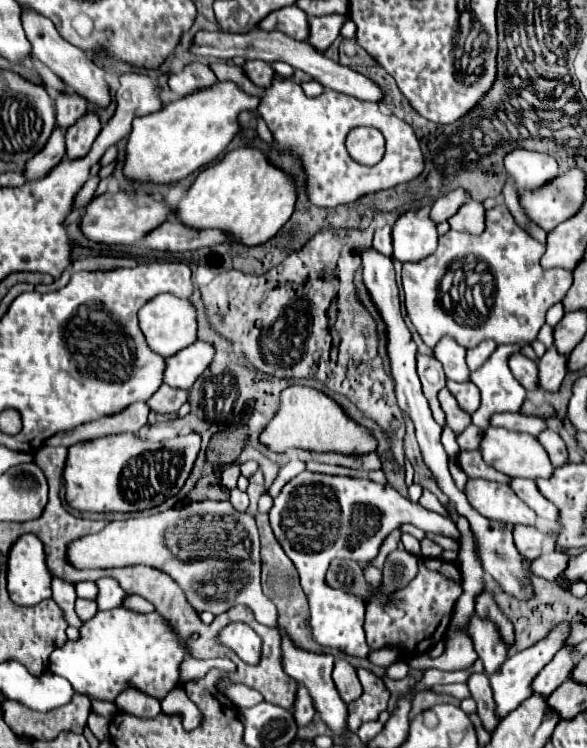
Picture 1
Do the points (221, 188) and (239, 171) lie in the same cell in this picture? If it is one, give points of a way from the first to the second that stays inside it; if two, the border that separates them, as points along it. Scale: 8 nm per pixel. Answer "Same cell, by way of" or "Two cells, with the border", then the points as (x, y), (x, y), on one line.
Same cell, by way of (234, 183)

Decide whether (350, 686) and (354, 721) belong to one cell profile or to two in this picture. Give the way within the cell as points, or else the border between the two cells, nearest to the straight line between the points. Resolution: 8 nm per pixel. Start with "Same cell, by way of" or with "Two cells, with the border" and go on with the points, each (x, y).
Two cells, with the border (347, 705), (354, 703), (363, 694), (363, 686), (360, 682), (360, 679), (358, 678), (357, 670)

